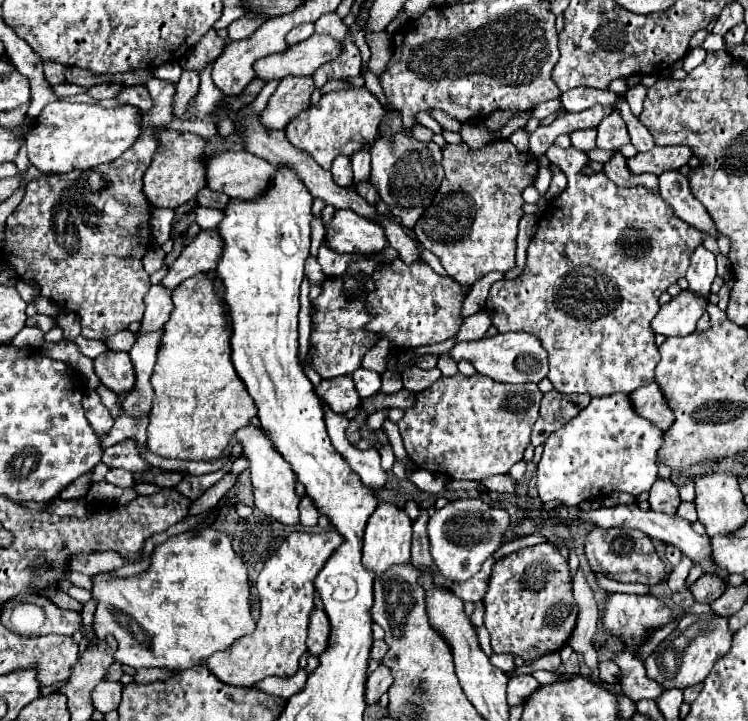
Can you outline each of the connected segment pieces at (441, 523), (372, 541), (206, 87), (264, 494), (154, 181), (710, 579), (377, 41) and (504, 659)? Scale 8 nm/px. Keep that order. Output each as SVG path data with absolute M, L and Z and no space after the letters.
M465 498L449 502L441 510L437 510L427 524L433 562L437 564L437 568L445 578L465 582L475 572L479 572L483 560L495 554L495 550L501 546L503 530L507 528L509 528L509 514L499 508L489 508L489 504L485 504L483 500Z
M381 502L375 512L371 514L367 528L365 528L365 540L363 540L363 564L373 570L375 574L381 574L383 570L395 566L395 564L407 564L411 548L411 520L409 516L395 504Z
M210 64L203 70L199 94L197 94L195 100L191 102L191 112L197 116L197 120L203 120L203 118L211 116L213 112L217 112L217 110L219 110L219 100L227 98L227 96L211 82L212 66L213 64Z
M245 426L237 432L237 440L243 442L243 452L245 458L251 462L251 480L253 480L253 490L255 490L255 506L279 520L281 524L299 524L299 502L301 496L297 496L295 492L295 474L291 470L291 466L287 466L287 462L283 460L283 456L271 446L271 440L263 434L261 428L255 426Z
M161 130L157 134L159 148L155 150L153 162L149 164L143 176L143 194L153 208L179 208L181 204L193 200L201 188L205 188L205 174L203 174L203 154L205 154L205 140L201 136L177 130Z
M703 574L689 590L693 592L697 602L711 604L713 600L717 600L725 592L725 588L727 588L727 584L723 578L715 576L715 574Z
M385 32L385 34L371 34L371 38L367 38L367 44L371 48L371 60L369 60L369 70L375 76L381 76L385 72L385 66L391 58L391 44L393 38Z
M493 654L489 660L491 660L497 668L501 668L503 672L515 668L515 664L513 664L513 656L511 656L511 654Z

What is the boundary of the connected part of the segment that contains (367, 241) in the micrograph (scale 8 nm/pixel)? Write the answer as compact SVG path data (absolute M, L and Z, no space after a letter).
M335 210L333 220L325 226L325 242L339 254L371 254L387 246L383 228L359 218L353 210Z

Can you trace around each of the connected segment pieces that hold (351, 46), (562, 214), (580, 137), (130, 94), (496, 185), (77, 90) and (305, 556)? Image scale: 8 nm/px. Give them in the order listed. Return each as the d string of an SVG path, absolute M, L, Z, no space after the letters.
M350 34L343 42L343 54L339 58L335 58L335 62L327 62L327 66L321 66L313 78L315 78L315 86L323 88L323 84L327 80L339 80L339 78L353 78L359 76L361 70L361 54L359 48Z
M597 172L591 176L577 174L577 176L567 176L567 178L569 178L569 186L565 188L565 192L559 198L551 200L547 210L539 216L537 232L527 248L527 264L525 264L523 274L517 276L515 280L495 282L489 290L489 296L485 300L483 310L491 316L491 322L499 332L523 330L523 332L537 336L543 342L543 348L549 352L549 376L547 378L551 380L551 384L557 392L563 392L563 394L587 392L591 396L605 396L605 394L615 394L615 392L633 392L633 390L647 386L655 380L655 366L659 362L659 352L655 346L655 334L651 334L651 320L659 312L657 300L671 284L675 284L679 278L685 276L689 262L691 262L691 254L695 252L695 246L703 244L703 234L697 228L693 228L691 224L677 218L673 208L661 198L659 192L653 192L645 186L619 188L611 180L607 180L603 172Z
M585 128L585 130L575 130L571 134L571 142L575 148L587 152L591 148L595 148L595 136L597 136L597 130L595 128Z
M125 86L123 92L117 96L123 104L131 104L131 106L139 106L139 110L145 114L147 110L151 110L153 100L147 92L145 86Z
M495 140L479 150L471 150L467 144L445 144L441 148L445 180L441 182L433 204L425 210L423 218L415 224L413 232L425 250L431 250L449 276L459 284L475 284L481 276L499 270L509 272L515 268L515 246L517 246L517 224L523 216L523 190L535 182L537 158L531 152L519 152L509 140Z
M69 83L52 86L52 89L59 99L65 99L69 96L85 93L87 91L85 87Z
M333 530L321 534L293 532L281 548L271 556L257 576L257 590L261 600L261 618L253 634L237 640L229 650L215 652L207 658L207 668L225 684L255 686L267 676L289 678L299 670L299 658L305 654L309 614L313 610L313 580L327 562L327 558L341 544L341 536Z

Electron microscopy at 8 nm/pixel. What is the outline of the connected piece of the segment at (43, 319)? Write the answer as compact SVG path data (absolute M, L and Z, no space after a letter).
M36 314L28 317L26 320L26 326L38 327L44 333L47 333L50 329L57 326L56 320L43 314Z

